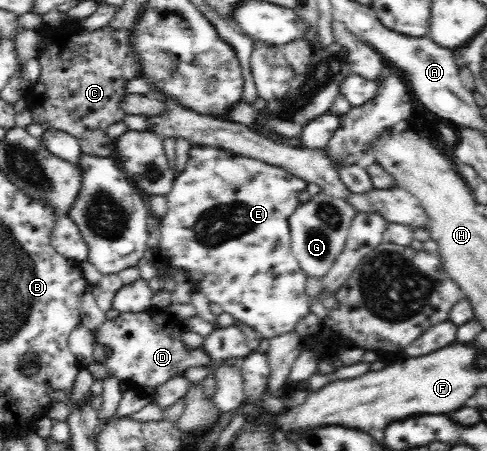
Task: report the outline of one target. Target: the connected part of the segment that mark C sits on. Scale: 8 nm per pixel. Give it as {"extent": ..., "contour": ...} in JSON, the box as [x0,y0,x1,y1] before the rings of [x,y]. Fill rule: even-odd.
{"extent":[31,21,142,157],"contour":[[[73,21],[72,25],[66,22],[61,27],[40,25],[38,32],[42,37],[43,52],[39,79],[32,89],[38,95],[37,110],[31,113],[33,123],[40,123],[44,130],[65,131],[73,135],[83,154],[113,157],[115,140],[108,135],[106,129],[126,117],[126,111],[120,108],[120,101],[127,95],[124,85],[126,81],[140,77],[142,72],[142,64],[133,51],[130,30],[114,30],[109,26],[86,30],[77,27],[77,21]]]}

